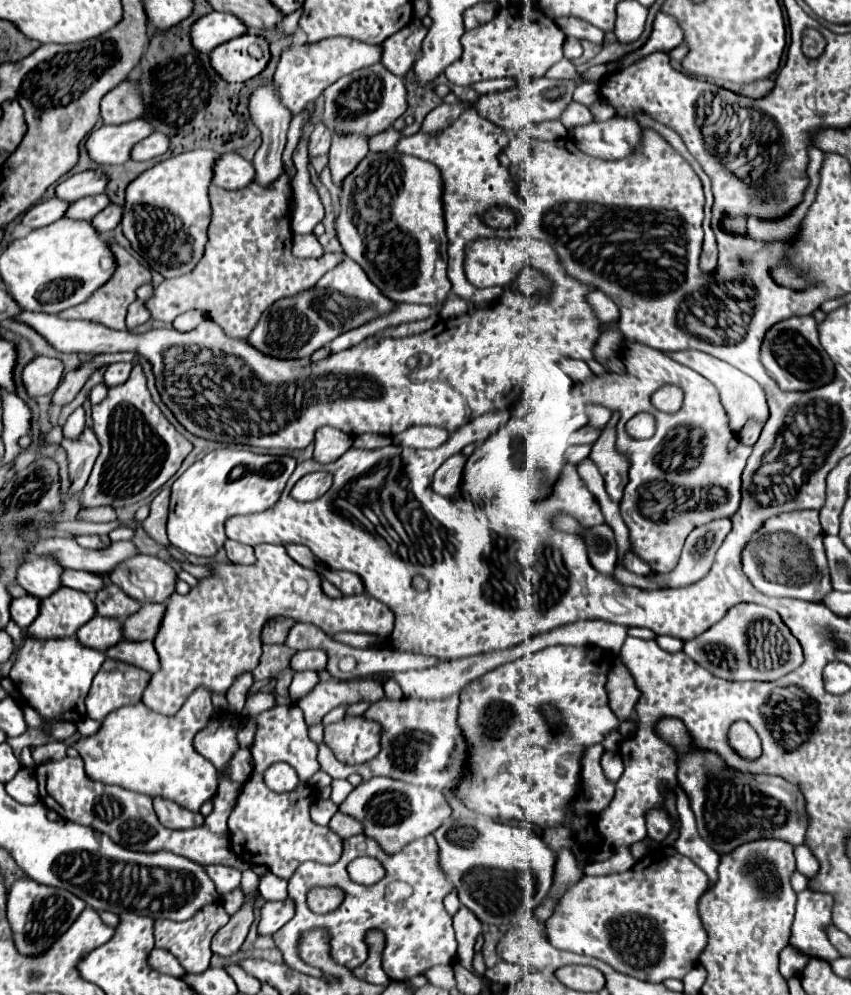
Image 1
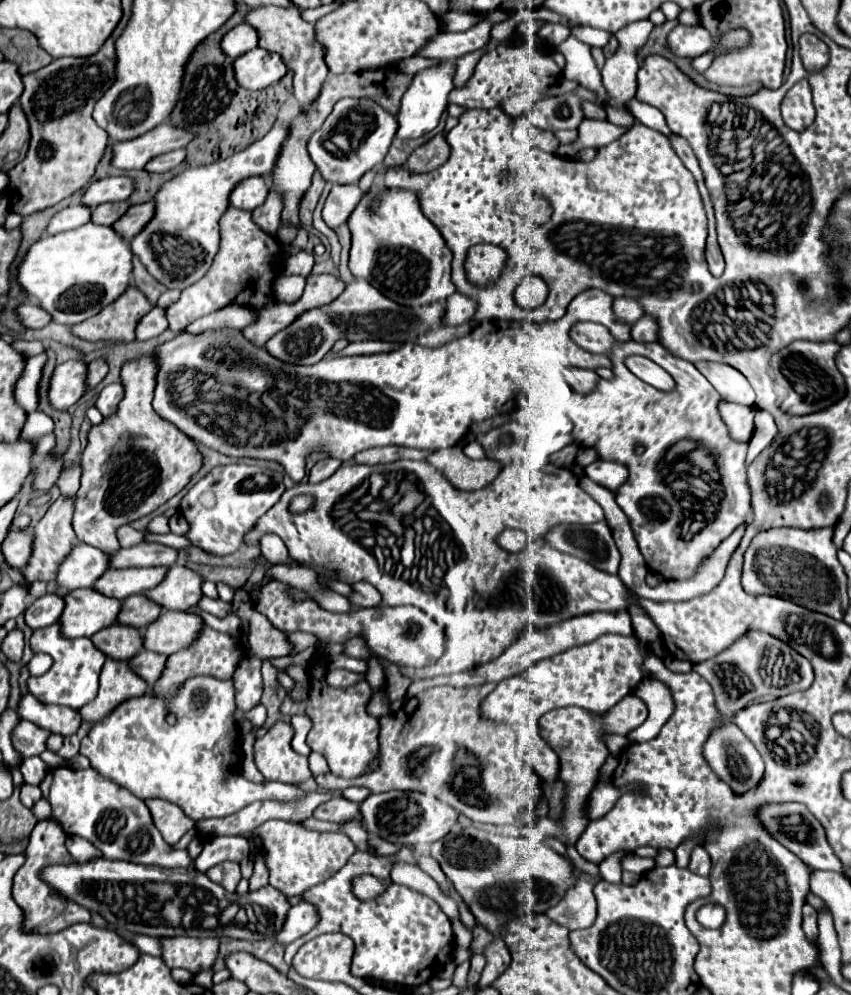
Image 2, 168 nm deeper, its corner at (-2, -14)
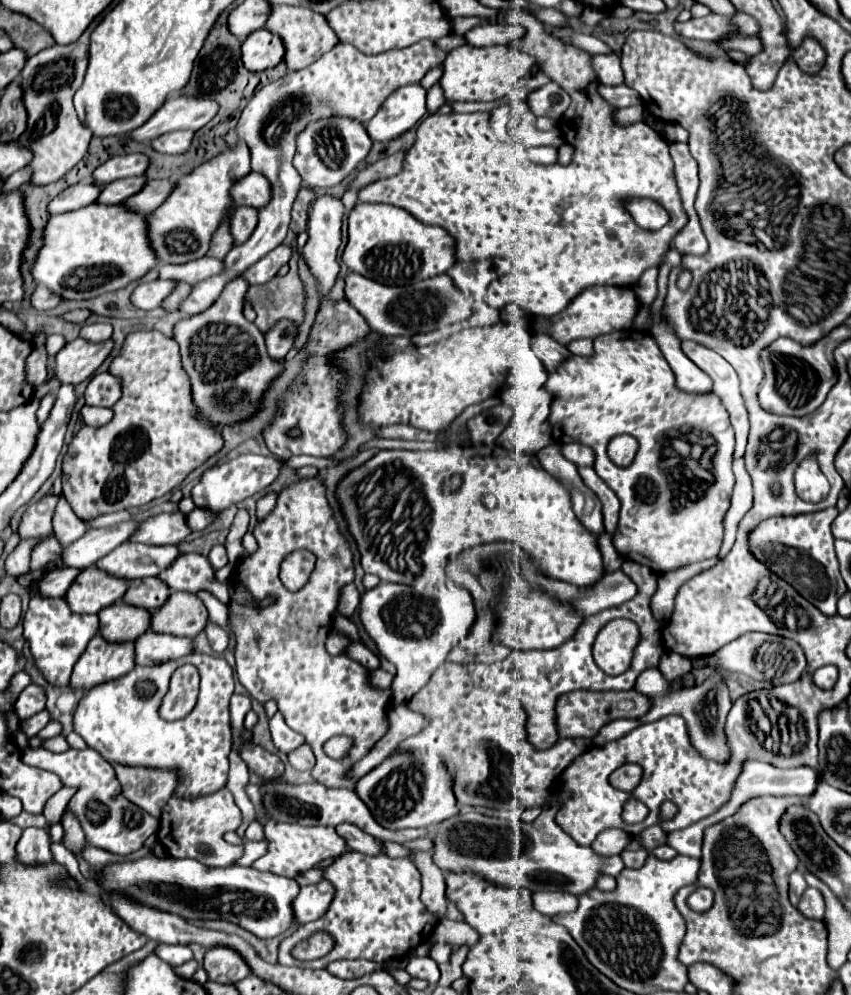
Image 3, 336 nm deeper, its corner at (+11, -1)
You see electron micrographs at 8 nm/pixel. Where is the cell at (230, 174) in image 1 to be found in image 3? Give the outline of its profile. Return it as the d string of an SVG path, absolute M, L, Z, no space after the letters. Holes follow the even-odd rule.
M251 172L239 182L235 182L231 196L235 200L235 206L251 206L251 208L263 208L271 200L271 184L263 174Z

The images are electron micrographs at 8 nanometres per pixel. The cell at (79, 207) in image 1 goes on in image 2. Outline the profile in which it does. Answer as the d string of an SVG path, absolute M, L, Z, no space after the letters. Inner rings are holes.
M126 201L102 203L102 205L98 205L98 207L92 209L92 219L90 221L96 223L96 225L112 225L116 219L120 219L126 213L128 207L130 205Z

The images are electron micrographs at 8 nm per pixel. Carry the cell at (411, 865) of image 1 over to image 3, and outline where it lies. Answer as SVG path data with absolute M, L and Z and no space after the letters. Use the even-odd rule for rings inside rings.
M345 852L337 858L325 872L325 878L337 888L335 898L325 916L317 922L301 926L293 936L281 942L279 946L279 964L303 966L303 968L327 968L333 960L343 958L387 958L395 960L413 952L421 944L423 932L427 934L435 928L435 914L431 914L421 902L421 874L409 858L389 858L367 856L359 852ZM315 932L331 934L335 946L333 950L317 960L297 960L291 956L291 950L297 942L303 942Z

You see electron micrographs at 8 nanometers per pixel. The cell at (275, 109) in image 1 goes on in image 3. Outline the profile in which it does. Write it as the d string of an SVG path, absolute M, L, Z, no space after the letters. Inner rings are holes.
M239 206L233 212L231 218L231 236L233 236L233 246L243 244L251 232L257 226L257 210L255 208L247 208L247 206Z

